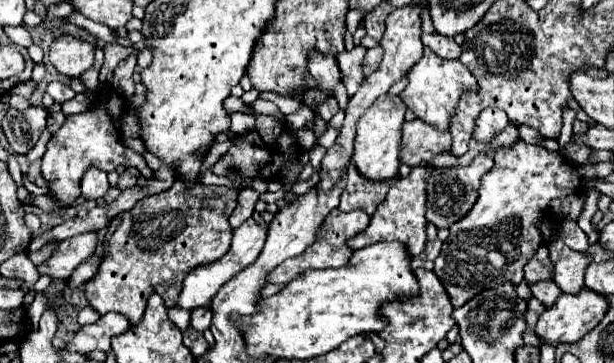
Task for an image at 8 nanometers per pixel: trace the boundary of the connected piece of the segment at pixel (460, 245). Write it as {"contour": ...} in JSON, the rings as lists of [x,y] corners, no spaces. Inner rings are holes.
{"contour":[[[518,142],[514,148],[504,148],[494,154],[494,168],[482,178],[482,186],[478,192],[478,202],[474,208],[456,224],[450,226],[450,236],[442,244],[440,256],[434,260],[434,274],[442,280],[454,308],[466,304],[470,298],[480,294],[486,288],[498,286],[500,280],[508,280],[512,284],[520,284],[524,266],[534,258],[540,244],[544,244],[542,232],[540,232],[540,220],[552,218],[550,214],[550,202],[554,198],[578,194],[578,190],[566,190],[566,168],[568,162],[560,152],[550,152],[542,146]]]}

